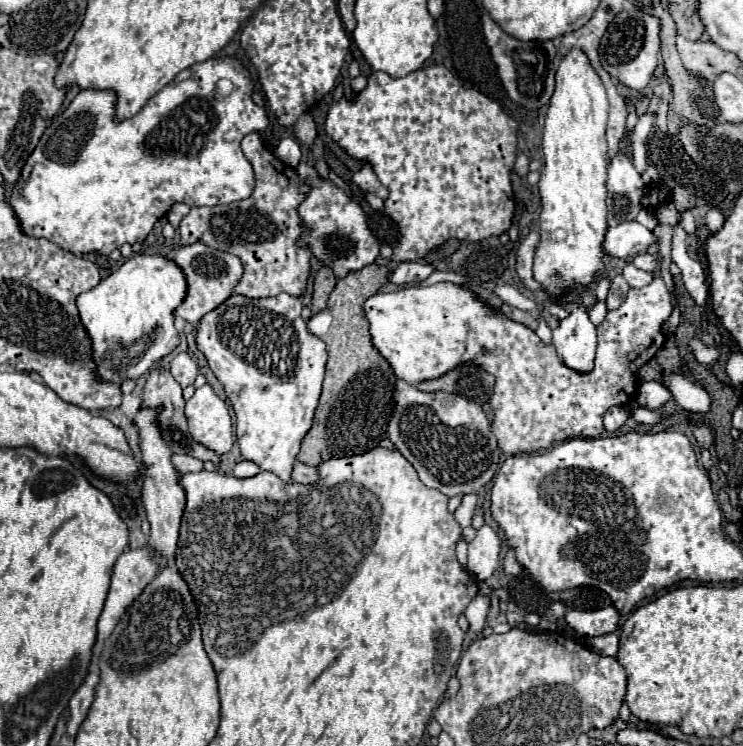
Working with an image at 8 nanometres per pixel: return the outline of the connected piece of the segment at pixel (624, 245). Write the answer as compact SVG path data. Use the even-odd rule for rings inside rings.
M628 221L608 229L604 249L612 257L634 259L638 253L644 253L654 243L658 243L658 237L650 229L636 221Z

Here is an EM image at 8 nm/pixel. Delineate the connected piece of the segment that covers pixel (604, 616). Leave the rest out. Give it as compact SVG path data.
M602 607L596 611L578 611L572 609L566 613L566 623L580 635L604 635L604 633L612 633L618 627L618 611L616 607Z

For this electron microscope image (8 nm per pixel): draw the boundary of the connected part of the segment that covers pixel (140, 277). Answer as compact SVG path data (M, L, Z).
M134 255L94 289L76 299L86 333L92 339L92 353L98 379L122 385L126 379L140 379L156 361L178 347L174 309L186 297L186 279L178 265L160 255Z

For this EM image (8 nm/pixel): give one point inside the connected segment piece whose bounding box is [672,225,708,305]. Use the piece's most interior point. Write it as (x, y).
(694, 277)

